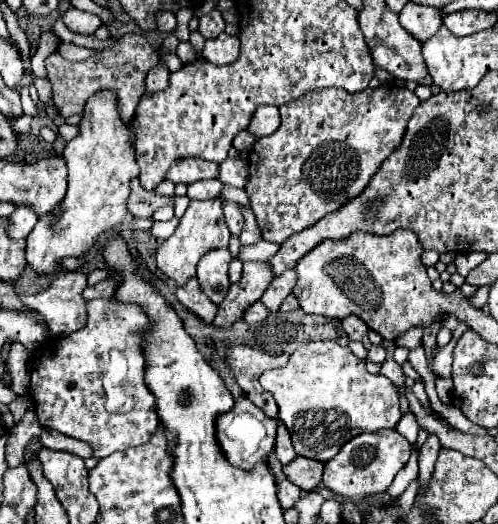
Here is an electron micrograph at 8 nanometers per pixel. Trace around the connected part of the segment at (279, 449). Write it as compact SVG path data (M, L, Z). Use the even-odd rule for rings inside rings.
M279 422L277 426L277 444L275 444L275 454L277 458L281 460L281 464L289 464L297 454L293 452L293 446L291 446L291 436L287 432L287 428Z

